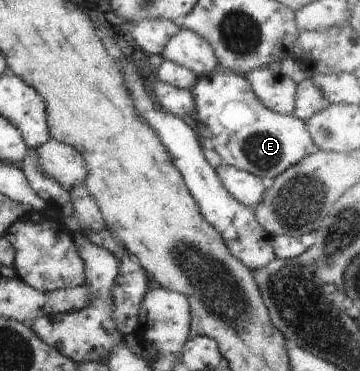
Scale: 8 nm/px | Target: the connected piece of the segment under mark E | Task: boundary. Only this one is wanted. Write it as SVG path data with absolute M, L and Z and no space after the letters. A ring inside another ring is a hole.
M217 68L210 75L199 78L191 91L195 101L194 117L205 126L210 137L207 146L213 149L224 164L230 164L239 170L257 175L259 178L274 179L289 167L296 165L304 157L316 153L319 147L312 141L306 124L290 114L279 114L268 109L252 93L252 88L246 78L234 72Z

